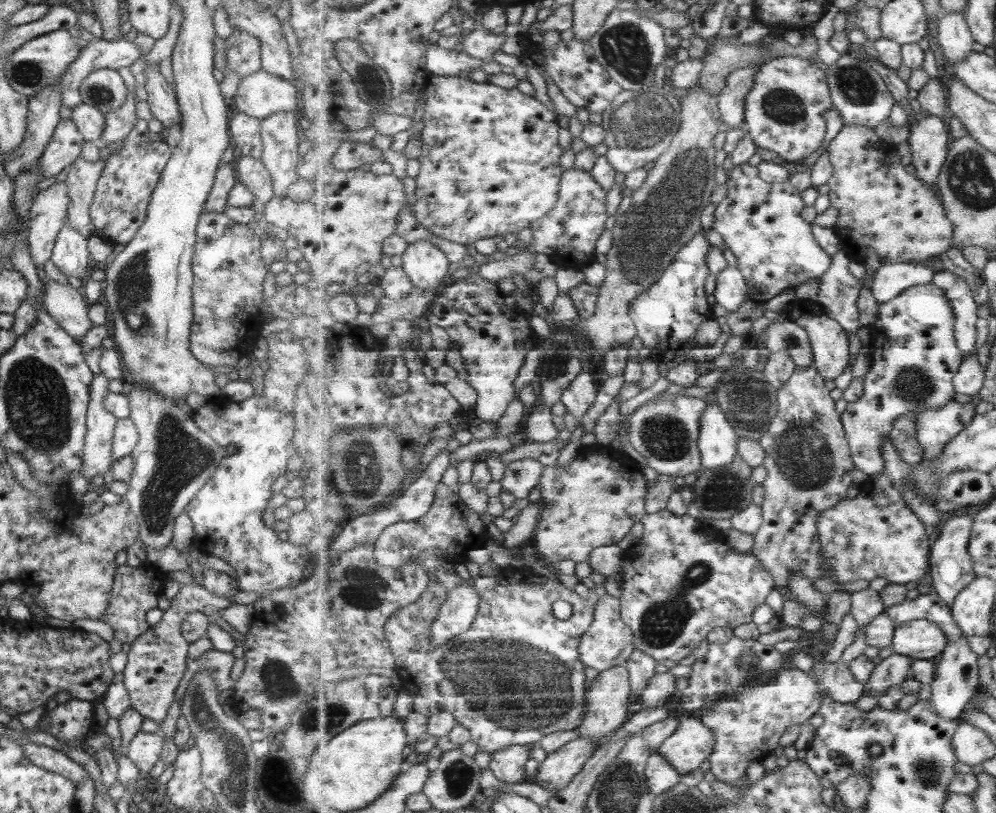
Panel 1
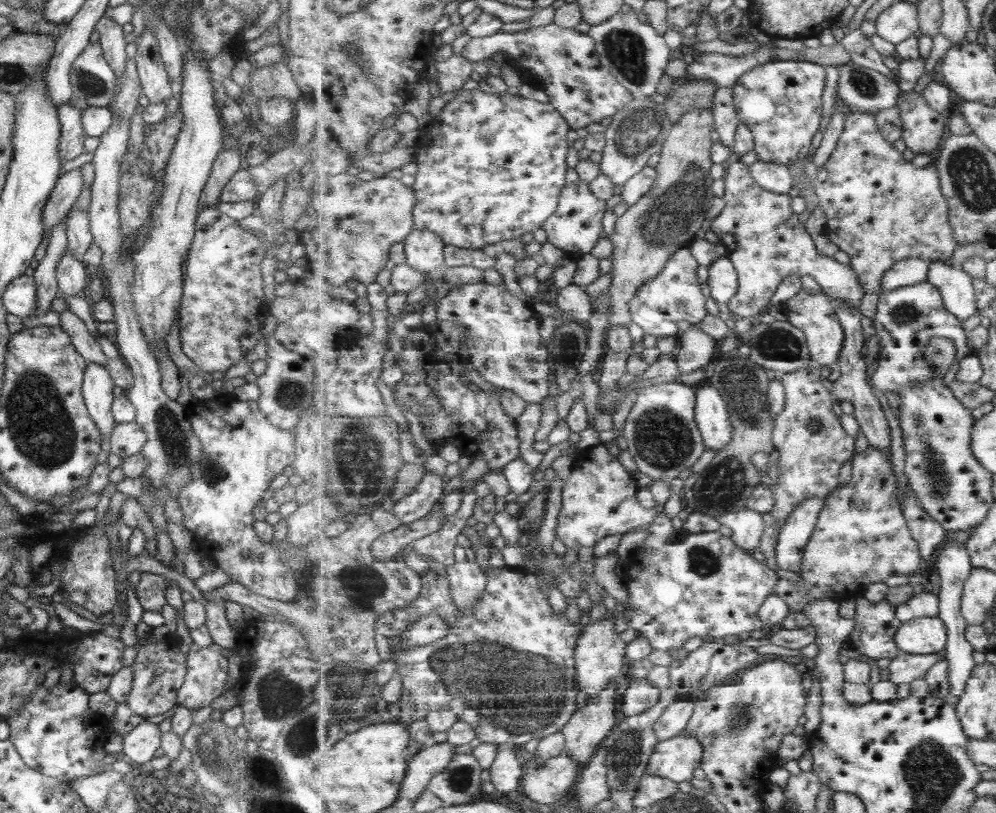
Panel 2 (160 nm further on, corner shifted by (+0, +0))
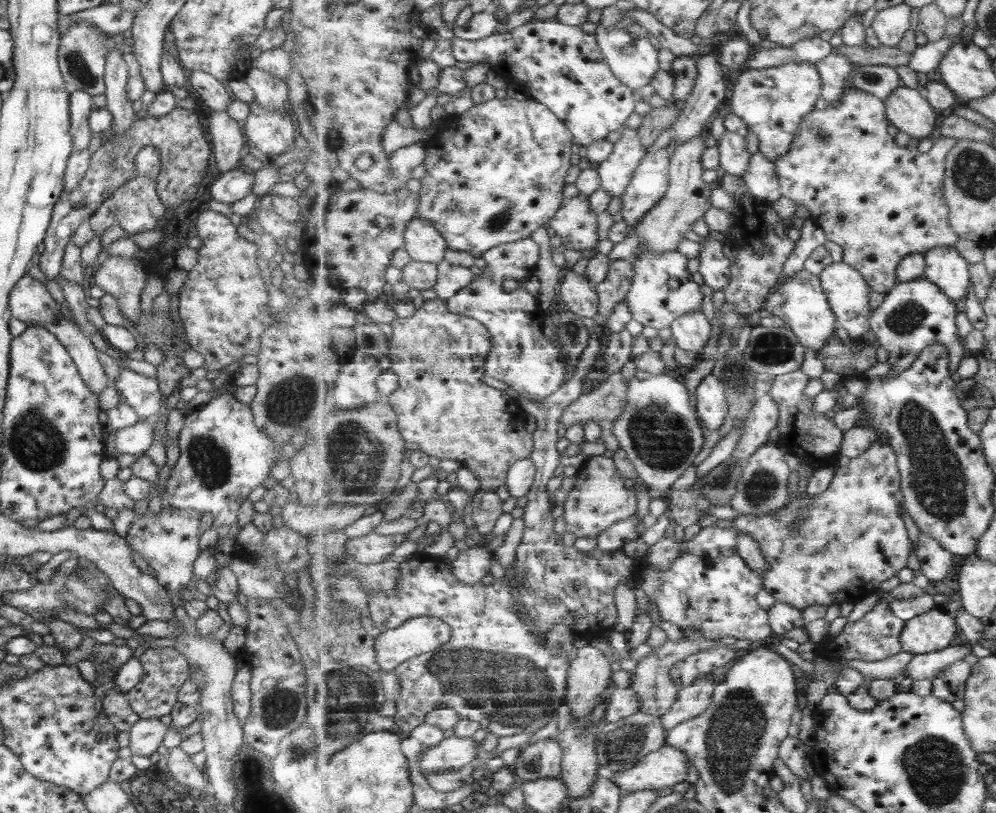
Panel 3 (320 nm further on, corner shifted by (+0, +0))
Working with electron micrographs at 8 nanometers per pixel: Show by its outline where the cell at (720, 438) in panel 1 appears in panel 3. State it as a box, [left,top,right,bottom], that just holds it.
[696,373,729,432]

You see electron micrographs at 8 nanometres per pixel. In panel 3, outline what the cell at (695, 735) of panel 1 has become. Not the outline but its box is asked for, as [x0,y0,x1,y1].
[611,743,690,793]

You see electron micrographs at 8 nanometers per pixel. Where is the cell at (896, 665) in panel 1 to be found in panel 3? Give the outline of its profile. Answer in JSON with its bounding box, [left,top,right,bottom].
[905,645,971,682]

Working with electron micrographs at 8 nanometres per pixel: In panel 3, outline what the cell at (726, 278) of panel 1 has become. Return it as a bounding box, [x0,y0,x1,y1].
[699,235,733,290]

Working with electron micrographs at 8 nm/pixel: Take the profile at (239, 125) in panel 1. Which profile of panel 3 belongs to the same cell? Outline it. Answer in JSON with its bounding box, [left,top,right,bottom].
[189,71,233,112]

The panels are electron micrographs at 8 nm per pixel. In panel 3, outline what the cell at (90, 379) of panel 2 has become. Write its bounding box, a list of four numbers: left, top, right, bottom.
[8,275,108,398]

